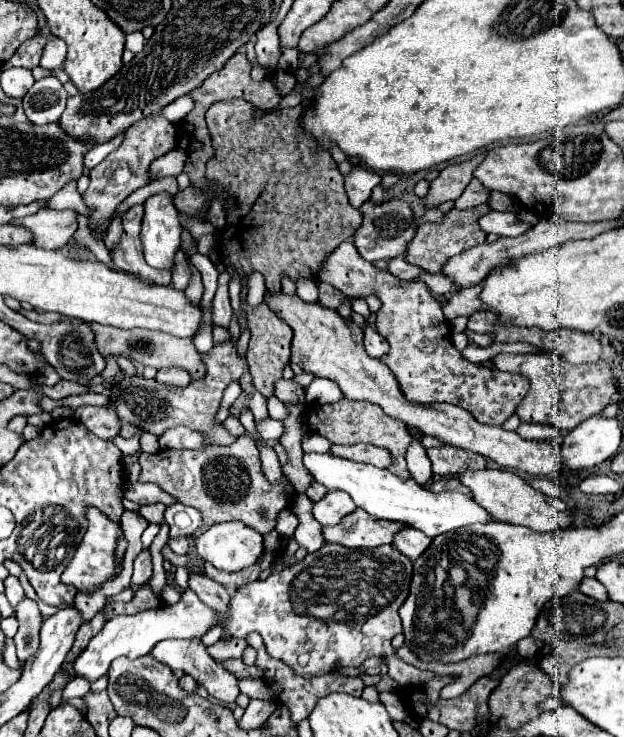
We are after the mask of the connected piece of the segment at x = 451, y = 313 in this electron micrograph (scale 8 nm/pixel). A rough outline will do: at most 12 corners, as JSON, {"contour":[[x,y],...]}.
{"contour":[[483,284],[455,292],[445,304],[447,320],[471,316],[483,308]]}

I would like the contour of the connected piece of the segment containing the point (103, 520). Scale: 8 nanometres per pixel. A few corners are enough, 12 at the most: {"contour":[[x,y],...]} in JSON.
{"contour":[[97,508],[61,580],[91,592],[115,572],[123,532]]}

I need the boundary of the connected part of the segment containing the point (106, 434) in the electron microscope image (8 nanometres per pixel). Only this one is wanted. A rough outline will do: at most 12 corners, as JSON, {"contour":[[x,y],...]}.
{"contour":[[79,406],[75,418],[103,440],[119,436],[107,406]]}

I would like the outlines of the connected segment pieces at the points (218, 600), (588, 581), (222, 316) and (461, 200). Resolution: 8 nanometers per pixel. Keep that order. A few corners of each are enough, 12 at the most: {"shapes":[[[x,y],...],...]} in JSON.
{"shapes":[[[199,568],[189,570],[189,588],[223,614],[229,590]],[[583,578],[579,592],[595,600],[607,600],[603,584],[597,578]],[[229,272],[219,274],[213,298],[213,322],[223,328],[231,320]],[[471,180],[455,200],[455,208],[465,210],[489,200],[489,190]]]}

